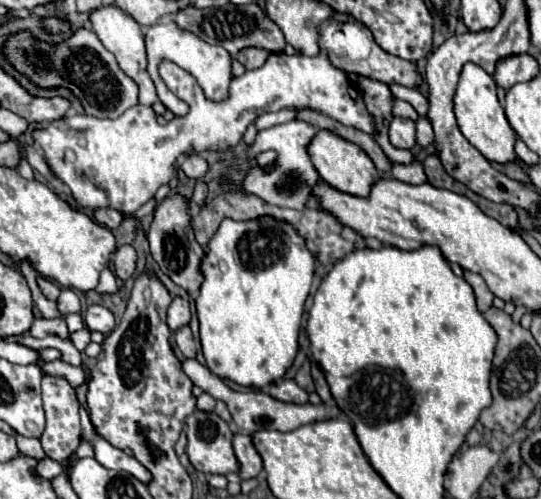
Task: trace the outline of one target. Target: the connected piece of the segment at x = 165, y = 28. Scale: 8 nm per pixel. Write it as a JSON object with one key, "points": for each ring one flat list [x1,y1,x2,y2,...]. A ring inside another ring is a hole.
{"points":[[159,21,155,25,151,25,145,33,145,43,147,43,147,59,149,59,149,77,151,81,155,83,155,89,157,89,157,97,159,101,169,109,173,111,177,117,181,115,187,115,187,103,181,101,177,95,173,95,169,91,169,87,163,83,161,75,159,75,159,63,161,61,173,61,177,63,181,69,185,69,187,73,191,73,197,83,201,85,203,93,213,99,213,101,221,101,227,97,227,91,229,91,229,83,231,83,231,55,219,47,219,45,209,45,205,41,201,41,199,37,195,37,193,33,189,31,183,31,179,29,173,21]]}

